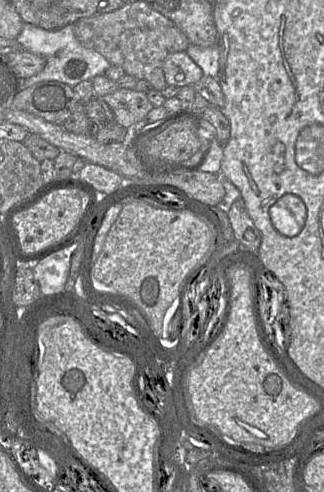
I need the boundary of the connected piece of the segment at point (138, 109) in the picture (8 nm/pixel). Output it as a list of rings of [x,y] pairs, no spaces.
[[[119,87],[103,99],[112,109],[115,122],[124,128],[140,122],[154,108],[147,93],[135,89]]]

